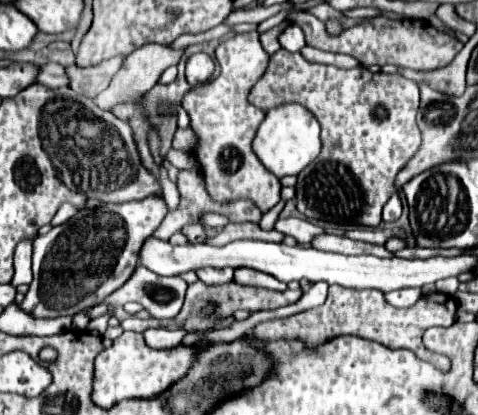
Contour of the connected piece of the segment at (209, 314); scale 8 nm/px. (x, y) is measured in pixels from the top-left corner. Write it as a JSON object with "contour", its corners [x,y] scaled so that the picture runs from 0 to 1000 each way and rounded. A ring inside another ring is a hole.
{"contour":[[[414,675],[402,689],[393,689],[389,728],[385,728],[377,757],[368,766],[360,766],[360,771],[322,771],[322,766],[297,771],[297,766],[272,761],[251,786],[259,795],[276,795],[276,800],[301,800],[310,790],[351,790],[351,795],[360,795],[360,790],[385,790],[393,800],[427,800],[427,795],[439,795],[456,776],[456,766],[485,761],[485,752],[494,752],[494,747],[519,747],[519,752],[573,747],[573,742],[586,742],[586,737],[598,737],[598,733],[619,728],[628,713],[632,713],[632,699],[577,704],[577,699],[556,699],[556,694],[506,689],[506,684],[490,680],[490,675],[477,680],[477,684],[460,684],[460,689],[431,689],[431,684],[423,684]]]}

